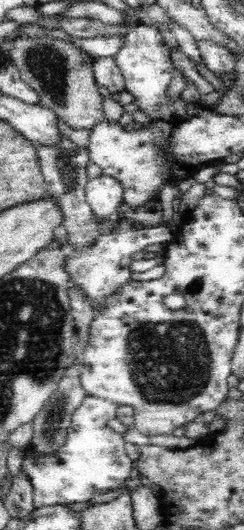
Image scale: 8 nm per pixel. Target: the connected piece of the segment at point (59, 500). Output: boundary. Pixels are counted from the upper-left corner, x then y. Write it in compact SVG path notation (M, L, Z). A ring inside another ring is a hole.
M87 395L83 398L82 404L71 414L71 423L67 428L65 443L59 449L49 455L32 451L30 446L26 449L21 469L28 475L32 483L33 503L37 508L48 505L81 503L81 501L88 502L95 495L124 487L123 482L131 475L135 464L125 454L125 441L122 435L107 426L109 419L116 418L117 408L118 405L111 400Z

